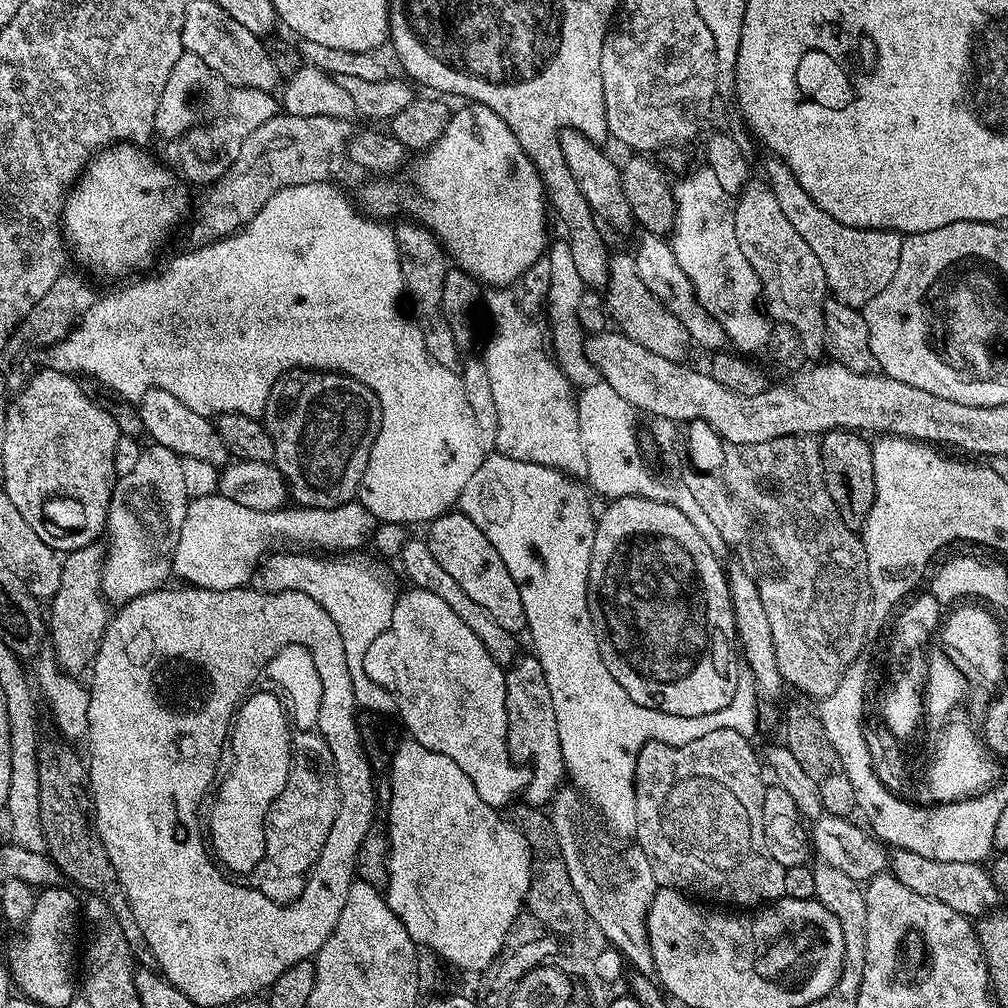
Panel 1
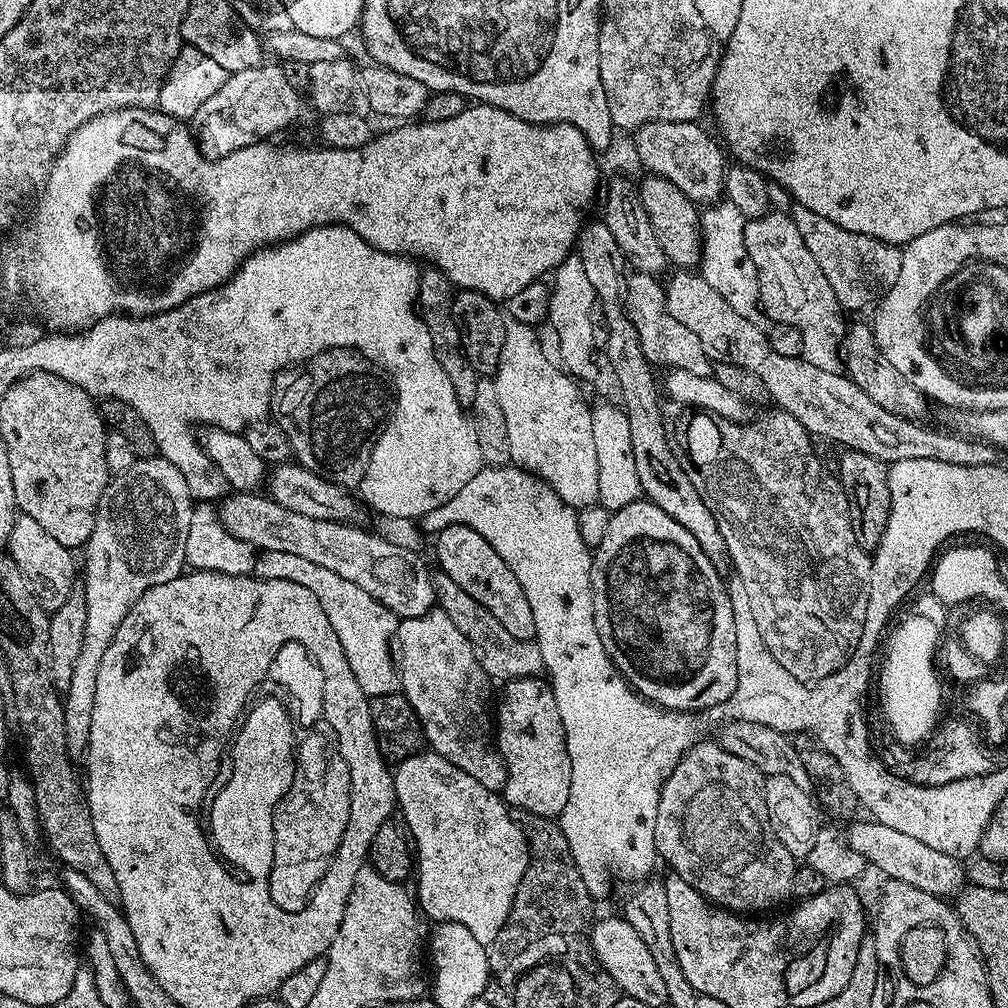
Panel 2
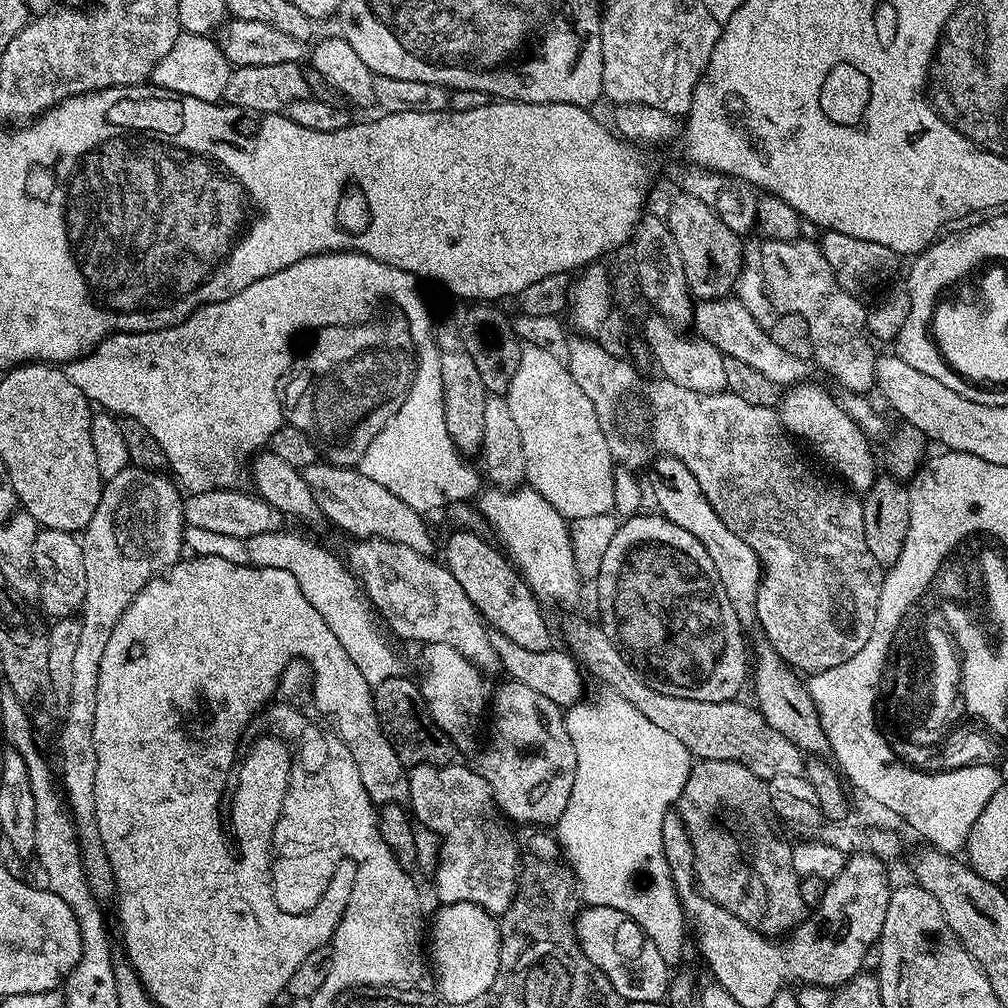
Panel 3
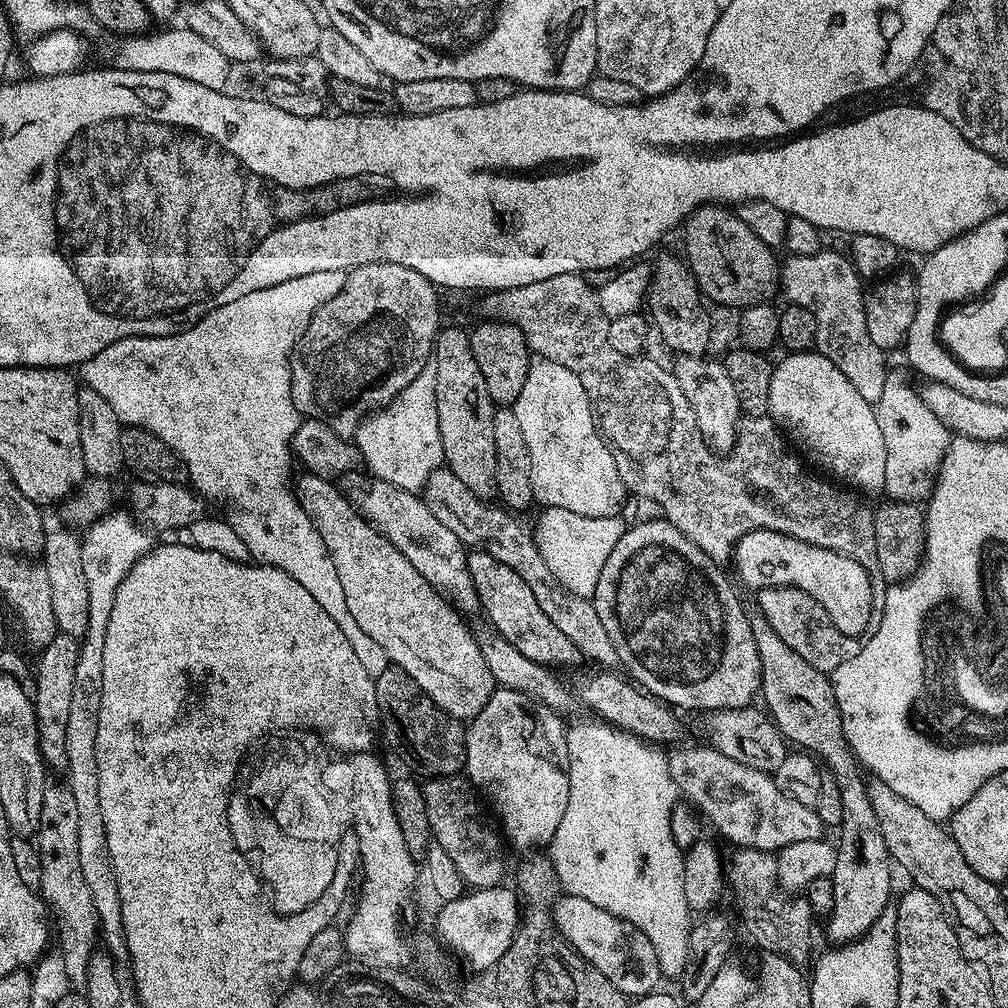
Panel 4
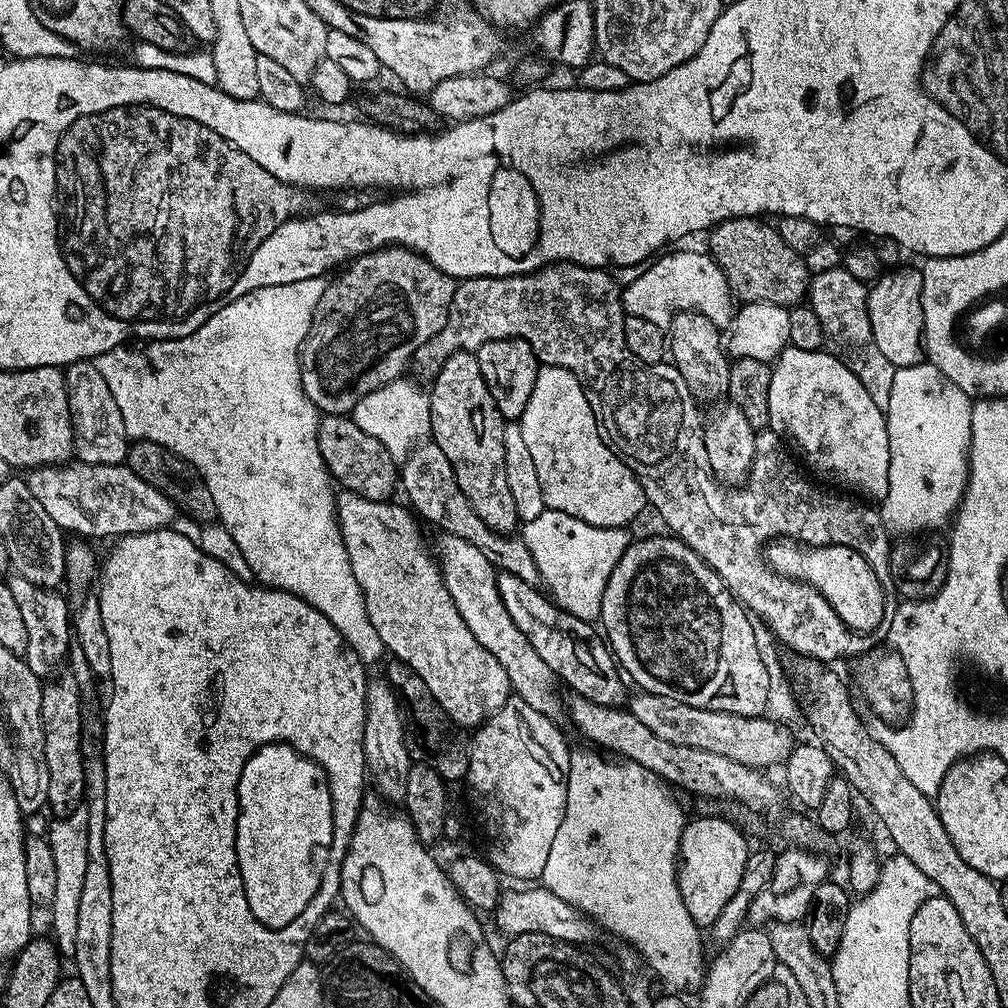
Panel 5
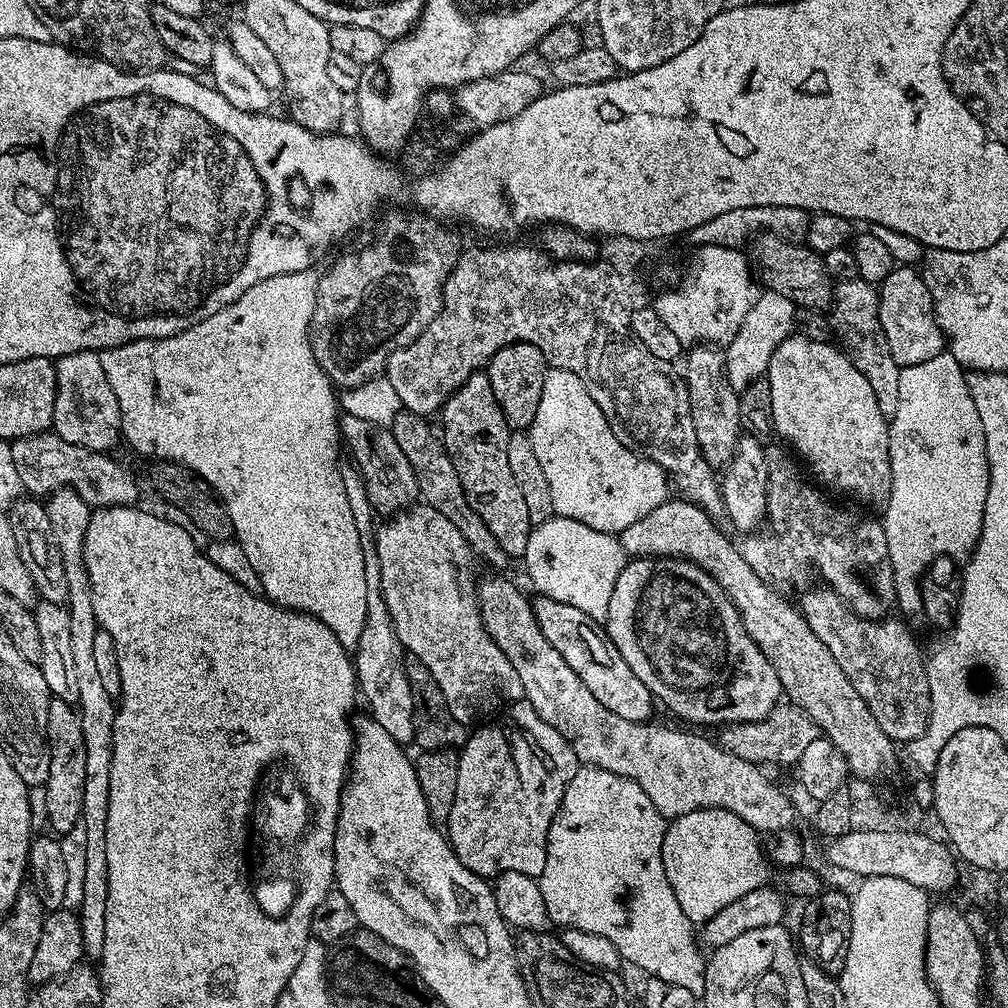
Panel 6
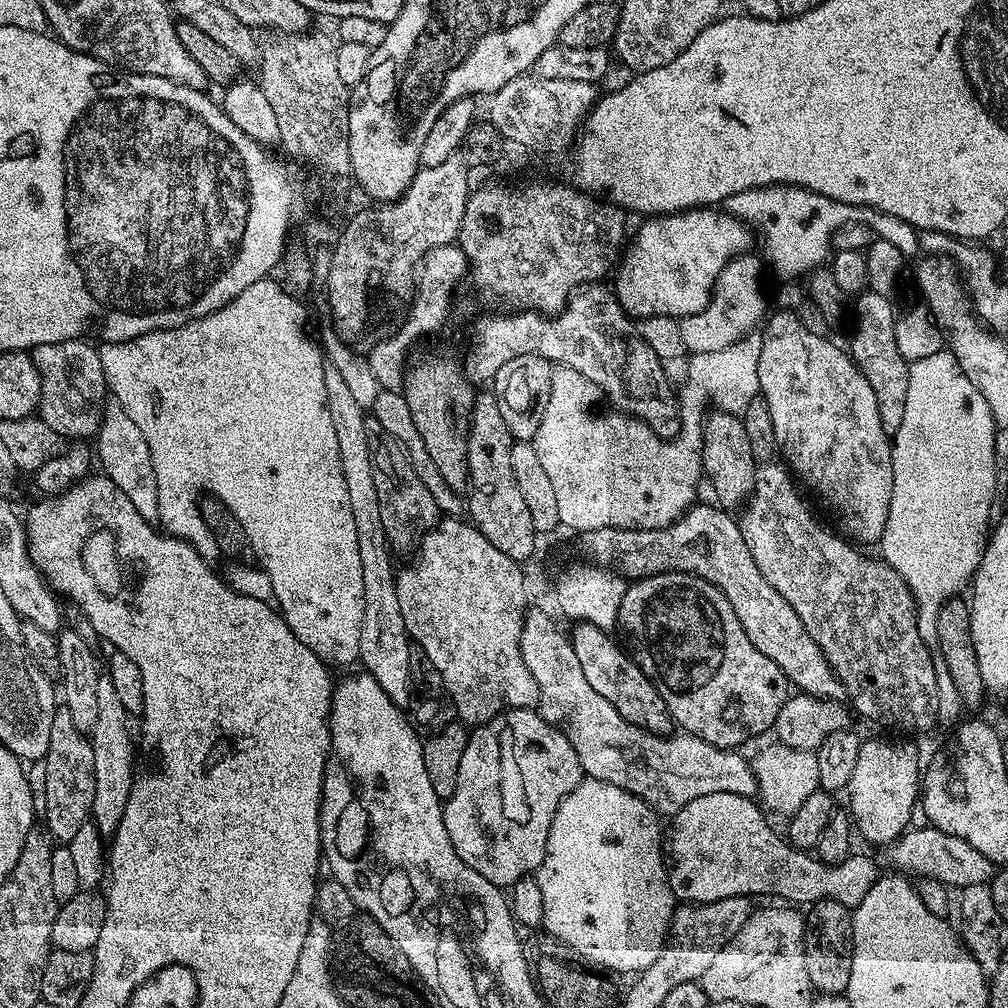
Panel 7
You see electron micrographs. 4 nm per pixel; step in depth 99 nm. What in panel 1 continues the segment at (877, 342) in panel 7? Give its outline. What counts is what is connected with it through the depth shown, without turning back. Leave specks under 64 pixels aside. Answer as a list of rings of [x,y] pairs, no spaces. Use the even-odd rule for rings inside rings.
[[[749,179],[748,185],[735,197],[734,234],[742,254],[754,266],[760,279],[762,304],[767,315],[775,323],[794,326],[802,334],[802,346],[806,346],[809,361],[816,362],[825,355],[824,350],[824,302],[829,295],[828,279],[814,258],[814,250],[806,246],[802,234],[782,214],[774,190],[763,179]]]

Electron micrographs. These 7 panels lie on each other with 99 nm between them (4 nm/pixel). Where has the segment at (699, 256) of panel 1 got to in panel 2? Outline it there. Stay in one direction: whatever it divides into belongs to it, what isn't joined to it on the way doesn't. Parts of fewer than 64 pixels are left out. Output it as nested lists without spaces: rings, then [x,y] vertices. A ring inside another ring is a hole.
[[[717,202],[703,209],[700,217],[700,239],[702,247],[700,249],[700,263],[698,271],[726,302],[742,318],[754,322],[758,330],[767,332],[770,327],[770,321],[764,308],[760,304],[760,283],[758,274],[754,270],[754,262],[750,262],[750,254],[746,254],[746,242],[744,241],[745,219],[738,206],[727,202]]]

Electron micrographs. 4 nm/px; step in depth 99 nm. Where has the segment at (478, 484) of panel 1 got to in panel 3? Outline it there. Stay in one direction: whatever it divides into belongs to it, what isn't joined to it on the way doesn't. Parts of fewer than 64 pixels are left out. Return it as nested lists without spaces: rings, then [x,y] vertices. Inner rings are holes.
[[[492,486],[487,490],[478,496],[479,515],[488,519],[489,526],[496,531],[495,539],[533,592],[556,600],[574,599],[580,592],[582,577],[575,564],[567,519],[532,487],[505,490]],[[603,695],[597,700],[581,699],[567,709],[564,725],[574,746],[576,773],[570,800],[562,818],[557,820],[554,834],[572,866],[581,899],[589,907],[602,905],[622,910],[638,922],[658,947],[663,960],[674,966],[682,956],[688,927],[662,851],[662,818],[679,801],[694,760],[678,738],[654,726],[626,698]]]

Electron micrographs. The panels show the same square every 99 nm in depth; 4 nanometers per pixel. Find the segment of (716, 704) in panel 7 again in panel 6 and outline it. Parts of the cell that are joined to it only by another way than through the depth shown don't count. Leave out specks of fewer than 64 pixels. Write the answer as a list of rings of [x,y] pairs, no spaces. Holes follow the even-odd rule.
[[[642,556],[629,559],[614,584],[608,607],[606,631],[614,642],[618,654],[622,654],[622,658],[626,658],[626,666],[630,666],[630,670],[634,670],[634,674],[638,674],[638,678],[642,678],[642,682],[646,682],[653,697],[659,703],[661,700],[674,715],[682,716],[692,724],[723,726],[754,722],[769,716],[776,705],[781,703],[782,689],[778,682],[778,674],[774,670],[774,666],[770,666],[766,654],[762,654],[762,650],[758,650],[758,646],[752,641],[750,634],[746,634],[746,626],[742,626],[742,618],[736,607],[733,606],[732,599],[720,589],[718,582],[710,574],[706,574],[697,564],[692,564],[689,560],[675,560],[673,556]]]

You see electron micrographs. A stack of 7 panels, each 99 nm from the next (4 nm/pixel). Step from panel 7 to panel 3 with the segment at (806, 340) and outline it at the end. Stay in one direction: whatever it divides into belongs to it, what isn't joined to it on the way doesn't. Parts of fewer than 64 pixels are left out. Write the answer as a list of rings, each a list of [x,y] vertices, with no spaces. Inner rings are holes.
[[[812,383],[791,385],[783,393],[778,405],[780,421],[793,437],[801,436],[826,463],[832,464],[833,470],[853,493],[863,494],[878,475],[878,456],[872,453],[873,441],[850,419],[839,399],[835,400],[822,385]]]

